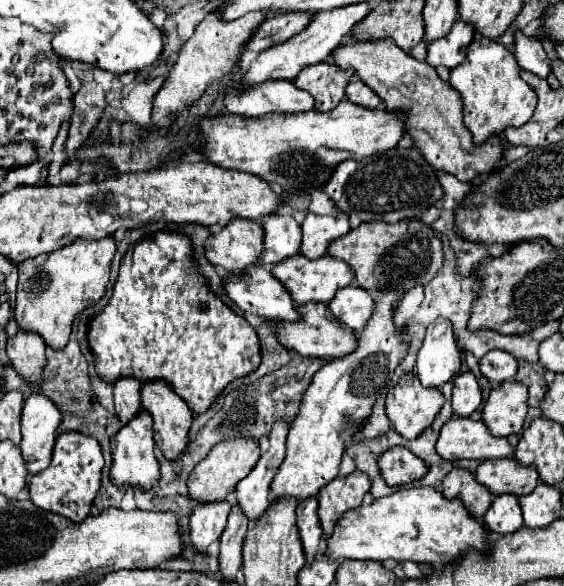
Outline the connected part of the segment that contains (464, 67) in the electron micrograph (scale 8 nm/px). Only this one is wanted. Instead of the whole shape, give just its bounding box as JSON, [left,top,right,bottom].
[449,40,537,144]

